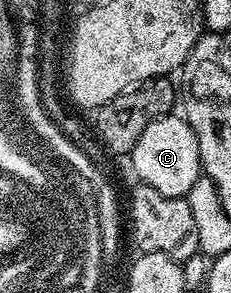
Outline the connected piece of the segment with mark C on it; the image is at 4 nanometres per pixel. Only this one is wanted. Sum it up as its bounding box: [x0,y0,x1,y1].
[132,113,202,199]

